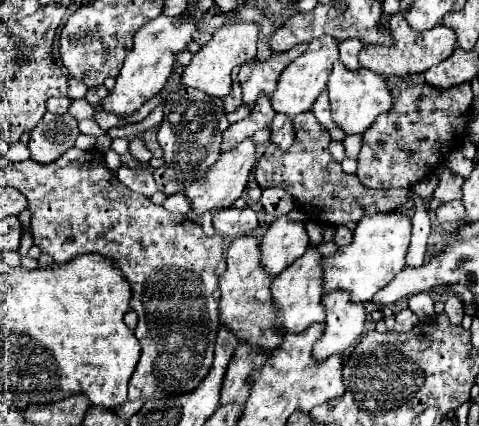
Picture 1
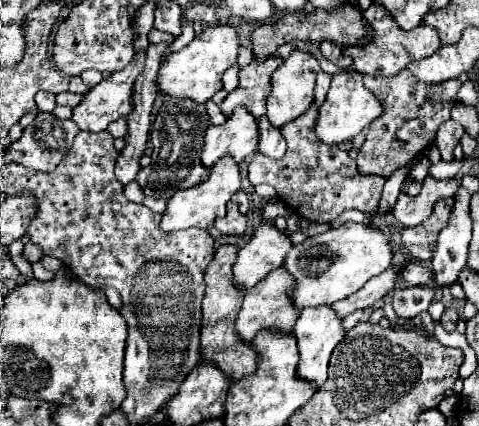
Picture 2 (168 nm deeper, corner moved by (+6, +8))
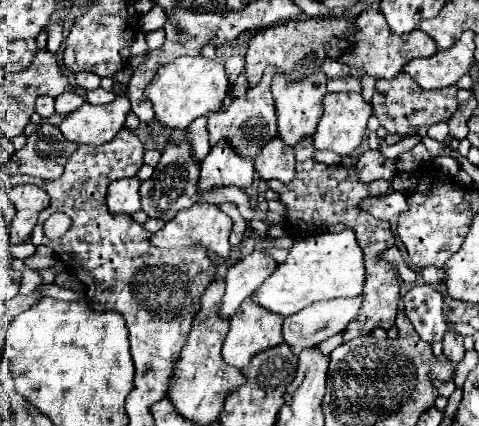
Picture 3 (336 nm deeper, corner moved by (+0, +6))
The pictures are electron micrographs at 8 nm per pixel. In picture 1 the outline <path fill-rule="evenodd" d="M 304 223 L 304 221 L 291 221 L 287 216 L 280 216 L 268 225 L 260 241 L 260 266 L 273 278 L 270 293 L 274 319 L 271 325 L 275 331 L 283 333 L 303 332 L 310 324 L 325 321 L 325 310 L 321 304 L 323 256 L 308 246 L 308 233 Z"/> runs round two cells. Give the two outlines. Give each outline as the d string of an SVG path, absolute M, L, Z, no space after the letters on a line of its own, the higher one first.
M280 216L268 225L260 241L260 266L272 278L307 252L309 239L304 223Z
M307 248L291 267L273 278L270 293L274 309L274 319L271 323L275 331L283 333L303 332L310 324L323 323L325 310L322 306L321 291L321 260L323 256L315 249Z

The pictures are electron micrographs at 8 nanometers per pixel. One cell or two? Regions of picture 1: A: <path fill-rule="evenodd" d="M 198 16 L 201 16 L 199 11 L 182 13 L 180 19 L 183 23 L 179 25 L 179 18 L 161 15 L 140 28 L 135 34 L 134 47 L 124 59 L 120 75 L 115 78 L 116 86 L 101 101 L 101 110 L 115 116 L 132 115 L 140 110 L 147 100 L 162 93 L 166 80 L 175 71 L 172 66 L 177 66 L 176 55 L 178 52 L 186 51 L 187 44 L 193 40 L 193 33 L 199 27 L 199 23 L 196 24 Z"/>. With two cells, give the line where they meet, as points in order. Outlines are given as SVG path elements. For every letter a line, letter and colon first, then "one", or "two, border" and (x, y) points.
A: one

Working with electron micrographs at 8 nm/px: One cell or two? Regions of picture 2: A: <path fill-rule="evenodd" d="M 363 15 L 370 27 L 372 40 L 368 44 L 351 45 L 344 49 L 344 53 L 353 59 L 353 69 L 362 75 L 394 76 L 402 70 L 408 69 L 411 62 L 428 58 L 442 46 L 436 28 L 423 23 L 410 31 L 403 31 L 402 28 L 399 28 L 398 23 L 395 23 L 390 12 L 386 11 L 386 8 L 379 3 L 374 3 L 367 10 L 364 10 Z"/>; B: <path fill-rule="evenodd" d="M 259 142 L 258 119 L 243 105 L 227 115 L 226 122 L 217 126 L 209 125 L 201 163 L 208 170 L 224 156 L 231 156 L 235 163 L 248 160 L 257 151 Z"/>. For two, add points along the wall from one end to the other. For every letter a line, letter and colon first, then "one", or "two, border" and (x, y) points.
A: one
B: one

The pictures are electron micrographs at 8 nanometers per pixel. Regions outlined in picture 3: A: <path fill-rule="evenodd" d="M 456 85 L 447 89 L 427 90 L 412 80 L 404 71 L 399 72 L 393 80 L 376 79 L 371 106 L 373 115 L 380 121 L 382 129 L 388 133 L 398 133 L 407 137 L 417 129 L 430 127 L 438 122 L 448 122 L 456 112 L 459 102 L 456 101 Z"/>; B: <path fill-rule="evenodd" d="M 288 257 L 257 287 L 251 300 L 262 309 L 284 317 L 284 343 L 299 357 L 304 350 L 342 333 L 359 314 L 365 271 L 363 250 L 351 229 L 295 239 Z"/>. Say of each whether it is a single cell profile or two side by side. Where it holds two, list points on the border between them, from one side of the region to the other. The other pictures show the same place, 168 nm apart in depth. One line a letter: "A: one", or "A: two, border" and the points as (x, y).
A: one
B: two, border (360, 295), (318, 300), (284, 318)

